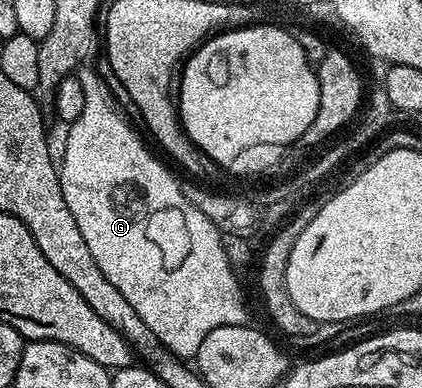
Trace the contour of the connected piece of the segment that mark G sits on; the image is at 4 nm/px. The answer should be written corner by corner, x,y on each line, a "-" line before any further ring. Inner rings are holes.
83,68
78,71
77,76
81,80
81,88
85,88
85,109
77,120
66,127
67,143
63,146
63,162
58,163
59,183
61,192
65,196
65,204
69,204
69,212
73,212
73,220
77,220
77,228
81,228
81,236
85,236
85,244
89,244
89,252
93,252
93,260
97,260
97,268
105,272
105,280
129,300
129,305
137,316
155,333
155,339
159,341
160,347
171,351
177,358
184,360
194,359
195,353
201,348
201,340
213,332
213,328
222,326
241,326
248,321
247,306
243,303
243,294
239,291
239,282
235,279
235,274
231,271
231,262
227,259
227,250
223,247
224,235
219,229
183,195
183,188
180,179
175,179
153,155
147,151
147,146
135,135
135,130
111,107
111,98
107,95
107,86
94,74
93,71

